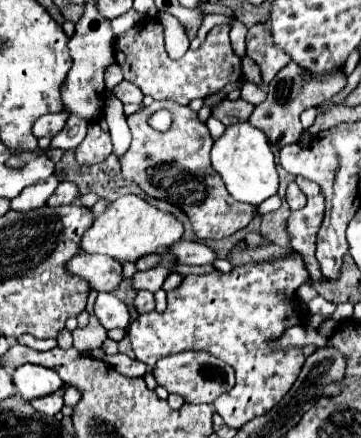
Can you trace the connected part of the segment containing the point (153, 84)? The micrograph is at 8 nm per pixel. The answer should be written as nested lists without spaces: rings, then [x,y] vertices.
[[[144,19],[136,23],[132,29],[116,37],[116,63],[122,65],[124,79],[140,87],[144,95],[154,97],[156,101],[174,101],[180,105],[188,105],[192,99],[214,95],[220,91],[224,85],[230,83],[232,73],[234,81],[242,79],[242,59],[234,53],[232,43],[230,43],[228,25],[221,25],[214,28],[218,41],[208,41],[210,34],[202,47],[196,51],[188,51],[182,59],[172,61],[164,49],[164,39],[162,39],[162,25],[156,19]]]

